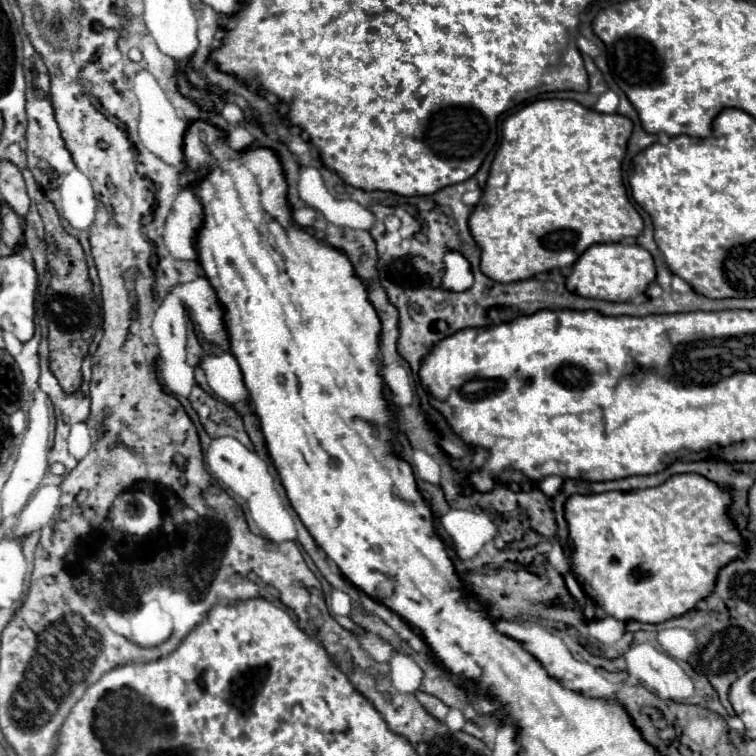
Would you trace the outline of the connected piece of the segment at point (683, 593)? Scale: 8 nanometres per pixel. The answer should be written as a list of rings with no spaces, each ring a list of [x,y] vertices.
[[[696,473],[672,475],[666,483],[652,489],[572,495],[564,503],[568,541],[572,541],[574,547],[568,573],[594,591],[590,603],[594,609],[600,609],[604,617],[662,623],[684,615],[712,593],[720,567],[736,557],[744,557],[742,537],[736,525],[726,517],[728,505],[730,493]]]

